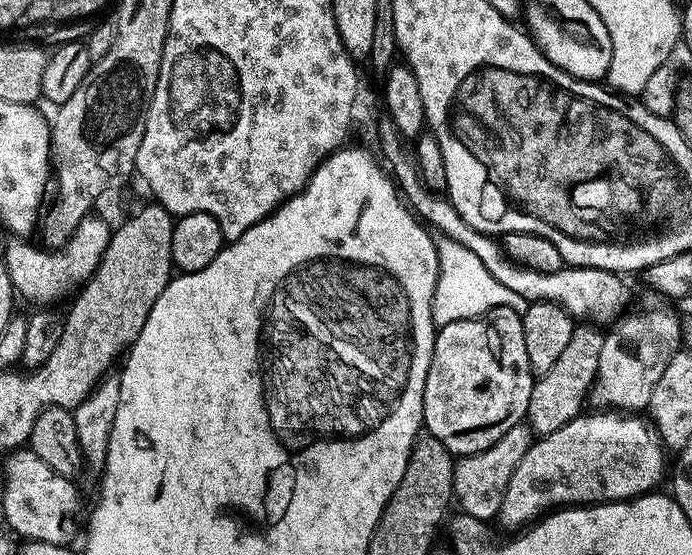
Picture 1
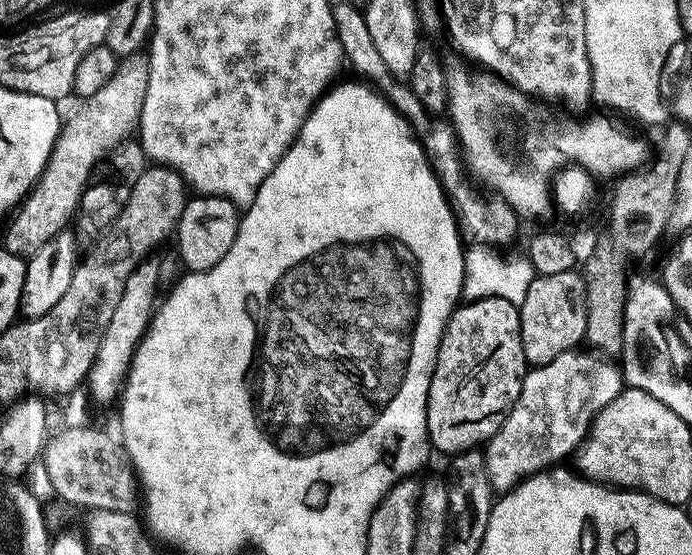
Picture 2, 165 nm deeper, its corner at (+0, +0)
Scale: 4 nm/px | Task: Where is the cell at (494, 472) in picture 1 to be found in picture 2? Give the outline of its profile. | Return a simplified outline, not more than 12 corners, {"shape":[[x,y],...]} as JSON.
{"shape":[[580,350],[525,373],[483,449],[493,493],[580,447],[623,390]]}

